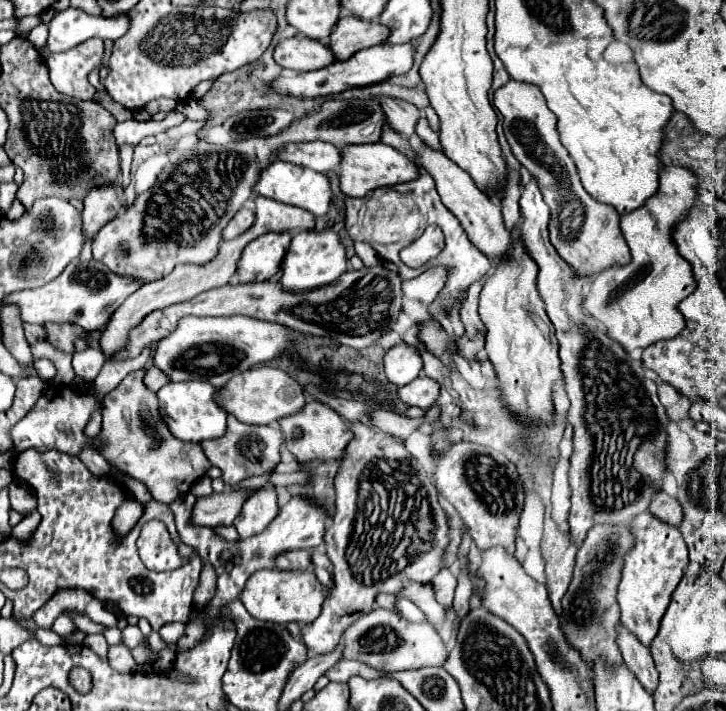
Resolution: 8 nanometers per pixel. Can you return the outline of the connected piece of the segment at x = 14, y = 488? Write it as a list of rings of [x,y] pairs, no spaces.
[[[11,481],[9,485],[9,499],[11,499],[11,507],[23,515],[31,513],[35,507],[37,507],[37,501],[35,501],[35,493],[31,487],[23,485],[21,481]]]

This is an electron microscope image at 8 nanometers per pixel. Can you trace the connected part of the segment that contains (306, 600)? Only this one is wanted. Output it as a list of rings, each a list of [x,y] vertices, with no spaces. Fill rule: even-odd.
[[[263,569],[263,571],[255,571],[243,593],[239,595],[241,603],[245,605],[245,609],[263,621],[273,621],[273,623],[309,623],[315,621],[321,613],[321,605],[325,601],[323,597],[323,585],[317,581],[313,569],[293,569],[293,571],[279,571],[279,569]]]

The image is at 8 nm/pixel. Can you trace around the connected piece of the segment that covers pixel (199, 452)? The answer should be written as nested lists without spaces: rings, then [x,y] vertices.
[[[143,369],[133,371],[119,383],[119,387],[103,397],[103,429],[95,437],[95,441],[101,443],[97,451],[111,467],[141,481],[153,501],[169,505],[175,497],[185,493],[185,487],[189,491],[189,485],[203,477],[211,463],[199,443],[183,443],[169,433],[167,423],[159,413],[157,393],[145,387],[143,377]]]

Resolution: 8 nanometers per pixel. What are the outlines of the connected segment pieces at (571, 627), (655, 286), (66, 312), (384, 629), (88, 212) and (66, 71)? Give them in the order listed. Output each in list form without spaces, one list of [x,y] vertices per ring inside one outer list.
[[[597,525],[593,529],[589,529],[587,539],[583,541],[583,545],[577,551],[577,563],[575,563],[575,571],[573,571],[573,581],[563,597],[563,615],[561,615],[561,625],[563,631],[567,635],[567,641],[571,647],[579,649],[583,659],[587,661],[595,661],[597,657],[607,657],[607,661],[611,663],[619,663],[621,655],[619,655],[619,647],[615,643],[617,639],[617,631],[615,625],[619,623],[619,605],[615,599],[615,591],[619,585],[619,575],[621,575],[621,567],[623,567],[623,557],[629,551],[629,547],[633,545],[631,533],[625,525]]]
[[[664,166],[659,172],[659,191],[645,201],[639,209],[621,215],[619,229],[631,249],[631,261],[627,265],[615,265],[611,269],[605,269],[601,275],[595,277],[591,291],[585,297],[585,311],[595,317],[599,323],[607,327],[607,333],[611,339],[621,343],[629,353],[637,347],[649,347],[655,341],[661,339],[673,339],[679,329],[683,329],[683,317],[677,311],[679,301],[683,301],[693,289],[695,279],[691,273],[691,263],[685,261],[679,251],[675,249],[673,241],[673,229],[681,221],[687,219],[689,211],[697,205],[697,187],[701,185],[701,179],[687,167]]]
[[[75,259],[65,267],[65,271],[55,281],[39,289],[11,293],[9,297],[3,299],[3,303],[17,303],[21,307],[21,317],[25,323],[59,321],[59,323],[79,325],[85,331],[97,331],[97,329],[105,329],[113,311],[121,307],[121,303],[131,293],[135,293],[141,285],[143,283],[135,281],[133,277],[121,277],[117,273],[111,273],[99,261]]]
[[[373,609],[371,613],[359,617],[359,621],[355,621],[355,625],[343,633],[343,643],[343,659],[355,659],[381,671],[439,667],[449,655],[431,623],[411,623],[385,609]]]
[[[105,185],[101,189],[91,189],[83,201],[85,209],[81,213],[81,219],[83,219],[83,235],[89,239],[93,239],[97,235],[97,231],[107,223],[111,221],[119,209],[121,209],[121,203],[117,199],[117,193],[115,193],[115,185]]]
[[[97,39],[85,41],[65,53],[55,53],[45,59],[51,83],[57,91],[77,97],[93,99],[93,85],[89,85],[89,71],[103,59],[103,43]]]

